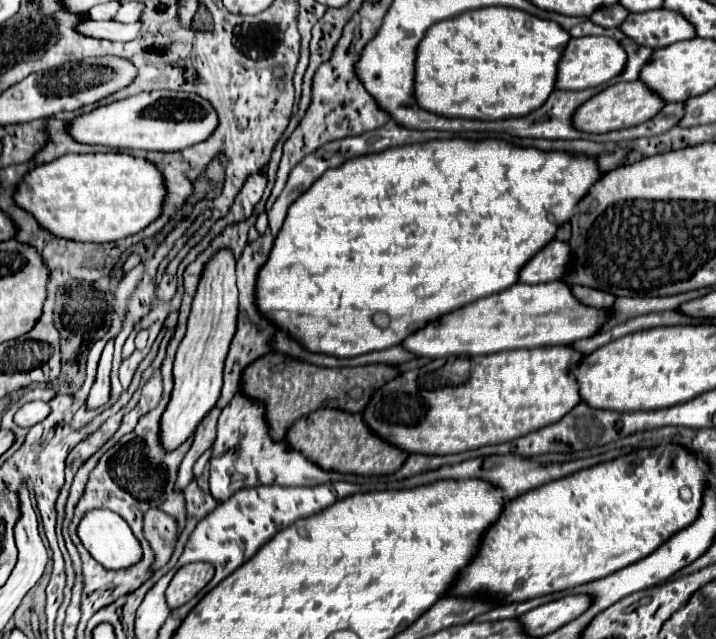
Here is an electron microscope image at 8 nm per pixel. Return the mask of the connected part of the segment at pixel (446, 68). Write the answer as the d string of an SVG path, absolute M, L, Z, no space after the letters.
M483 7L461 13L455 19L441 21L427 31L427 37L419 43L419 55L415 61L415 97L423 109L431 113L443 113L445 117L467 119L507 119L523 117L553 93L559 61L567 43L569 31L549 19L539 19L531 13L513 7Z

